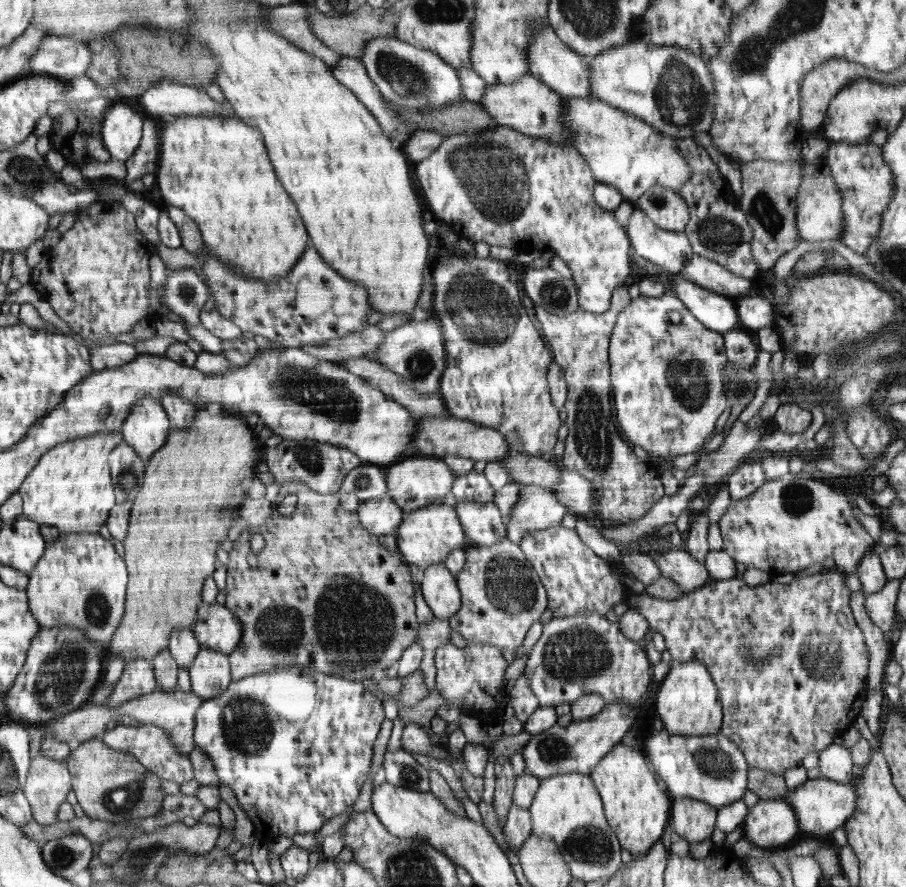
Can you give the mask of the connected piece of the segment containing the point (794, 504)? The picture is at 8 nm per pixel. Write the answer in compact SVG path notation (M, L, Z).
M788 473L766 482L742 500L732 500L718 521L723 538L722 551L727 552L742 569L759 568L770 574L783 575L834 558L834 568L845 575L857 570L862 556L871 550L876 541L854 515L854 505L847 495L826 486L818 478L806 473Z

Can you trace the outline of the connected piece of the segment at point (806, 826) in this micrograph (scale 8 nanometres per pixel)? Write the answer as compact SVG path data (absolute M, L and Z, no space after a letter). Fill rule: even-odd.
M826 778L806 780L795 790L789 790L784 798L786 803L794 808L798 816L798 826L801 832L810 832L816 838L831 836L836 828L844 827L846 820L856 809L855 788L853 782L841 784Z

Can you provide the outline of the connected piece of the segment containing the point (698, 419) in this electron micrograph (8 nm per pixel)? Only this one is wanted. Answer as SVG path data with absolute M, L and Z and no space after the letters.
M667 293L660 297L647 297L639 295L634 298L631 306L627 308L617 318L616 328L614 328L614 342L609 342L609 362L614 366L614 406L618 413L618 422L622 426L622 432L632 445L640 446L648 453L654 453L658 456L677 457L680 454L694 454L704 447L704 442L708 440L711 434L714 434L716 420L729 402L724 394L724 368L727 361L725 351L724 335L710 330L702 325L692 314L688 307L679 299L676 294Z

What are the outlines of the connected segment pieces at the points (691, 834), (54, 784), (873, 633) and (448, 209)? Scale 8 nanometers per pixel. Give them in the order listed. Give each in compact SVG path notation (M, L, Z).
M690 798L676 799L672 809L670 826L674 837L682 837L690 842L702 842L710 838L716 828L716 807L708 803L691 800Z
M39 750L36 757L30 758L24 795L30 803L30 810L36 822L40 822L42 826L56 824L58 822L58 808L60 808L62 802L66 802L70 790L73 789L66 762L46 758L41 750Z
M852 591L850 595L850 608L856 624L862 631L864 642L869 650L869 672L867 675L867 689L882 691L884 688L884 673L888 657L888 645L884 632L876 626L864 608L866 595L861 591Z
M498 125L490 131L483 133L462 133L444 137L440 141L438 148L420 162L415 163L415 179L419 187L423 190L423 199L427 202L428 209L440 222L447 224L459 239L468 239L470 241L486 242L490 246L500 246L509 249L516 249L518 254L538 254L553 251L558 255L572 271L572 280L577 285L578 296L580 298L580 309L592 311L595 314L603 314L609 310L610 296L614 288L622 286L626 276L630 274L630 238L626 236L624 228L614 219L610 210L604 210L596 204L593 198L594 186L597 184L593 178L593 171L589 168L586 159L573 147L573 145L554 145L552 141L544 137L533 137L522 134L521 131L510 127Z

